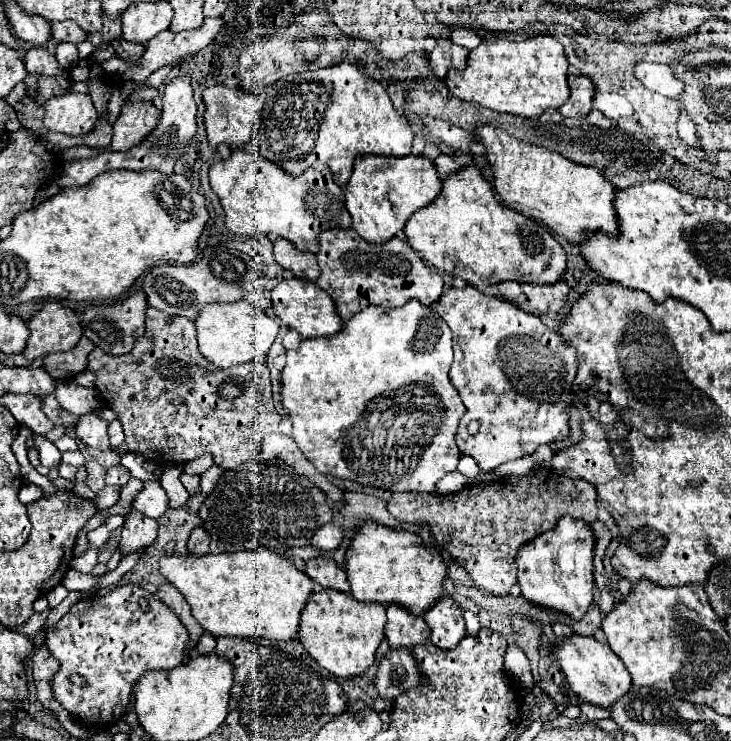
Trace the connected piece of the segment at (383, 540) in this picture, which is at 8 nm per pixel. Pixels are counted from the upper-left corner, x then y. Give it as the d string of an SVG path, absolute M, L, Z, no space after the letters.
M363 522L353 538L347 556L345 572L351 584L351 594L359 602L399 604L413 616L425 614L441 596L445 596L443 582L449 568L445 558L435 558L417 534L405 530L393 530L377 522Z

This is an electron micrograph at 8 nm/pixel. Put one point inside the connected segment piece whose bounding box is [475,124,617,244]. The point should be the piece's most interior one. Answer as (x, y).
(568, 197)

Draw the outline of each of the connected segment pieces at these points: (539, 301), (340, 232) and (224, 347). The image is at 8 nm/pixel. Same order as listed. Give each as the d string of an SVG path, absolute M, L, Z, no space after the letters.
M557 282L553 286L533 286L533 284L521 284L523 294L527 296L527 304L531 310L539 314L559 312L567 300L567 284Z
M331 228L319 234L317 262L321 266L317 286L335 300L341 320L349 320L367 306L397 308L411 298L417 298L423 306L431 306L443 294L441 276L425 266L413 248L399 238L391 238L383 244L369 244L351 228Z
M245 300L233 304L207 304L195 320L199 354L219 368L253 362L265 356L279 334L279 322Z

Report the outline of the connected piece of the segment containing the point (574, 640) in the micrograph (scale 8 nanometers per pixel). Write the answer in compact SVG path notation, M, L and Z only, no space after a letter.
M575 634L571 638L561 640L553 646L553 660L559 664L561 672L565 674L571 690L589 704L611 708L619 698L623 698L631 690L631 676L625 670L619 656L603 642L595 640L593 636Z

